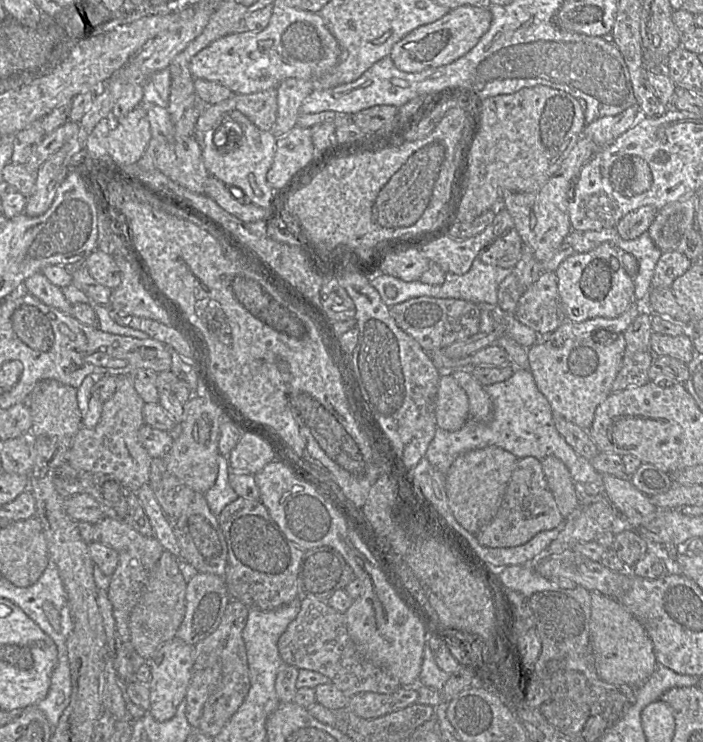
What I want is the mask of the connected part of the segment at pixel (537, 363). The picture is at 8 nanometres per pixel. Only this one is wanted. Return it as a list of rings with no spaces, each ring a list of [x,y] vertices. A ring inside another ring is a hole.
[[[624,334],[606,335],[609,336],[566,340],[562,345],[538,341],[527,349],[529,370],[552,411],[587,431],[592,425],[597,407],[612,393],[612,384],[626,350]]]

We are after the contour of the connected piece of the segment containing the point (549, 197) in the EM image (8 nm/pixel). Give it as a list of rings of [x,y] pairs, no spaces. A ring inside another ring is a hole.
[[[581,136],[559,169],[539,190],[504,194],[502,206],[510,214],[513,228],[519,234],[524,247],[529,247],[539,262],[551,258],[572,231],[568,205],[573,197],[575,180],[585,163],[597,151],[591,140]]]

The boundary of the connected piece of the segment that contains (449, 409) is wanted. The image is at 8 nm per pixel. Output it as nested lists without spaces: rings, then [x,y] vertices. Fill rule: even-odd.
[[[442,372],[435,403],[435,418],[439,428],[460,430],[469,419],[466,392],[449,372]]]

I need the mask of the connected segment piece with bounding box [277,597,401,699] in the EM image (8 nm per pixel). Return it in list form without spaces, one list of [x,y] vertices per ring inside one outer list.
[[[304,597],[301,600],[300,610],[296,618],[278,639],[277,648],[284,663],[297,669],[306,669],[323,674],[347,699],[362,692],[391,694],[401,687],[397,679],[362,656],[348,633],[344,614],[330,607],[327,601],[320,601],[314,597]]]

